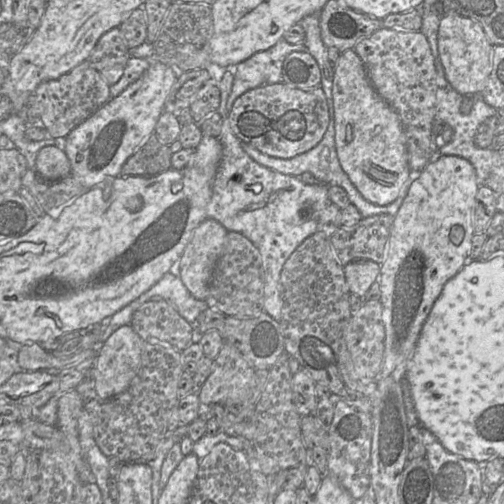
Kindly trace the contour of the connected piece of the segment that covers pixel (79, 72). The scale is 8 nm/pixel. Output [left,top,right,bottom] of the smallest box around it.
[34,60,111,138]

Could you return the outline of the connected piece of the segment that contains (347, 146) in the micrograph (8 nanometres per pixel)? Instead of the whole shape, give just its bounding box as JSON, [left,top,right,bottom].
[332,49,411,205]

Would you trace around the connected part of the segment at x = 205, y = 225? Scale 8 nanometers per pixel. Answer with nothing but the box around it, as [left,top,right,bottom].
[178,220,227,301]

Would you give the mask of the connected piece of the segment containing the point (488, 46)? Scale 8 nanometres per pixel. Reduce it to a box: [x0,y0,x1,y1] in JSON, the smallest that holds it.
[438,14,493,97]

